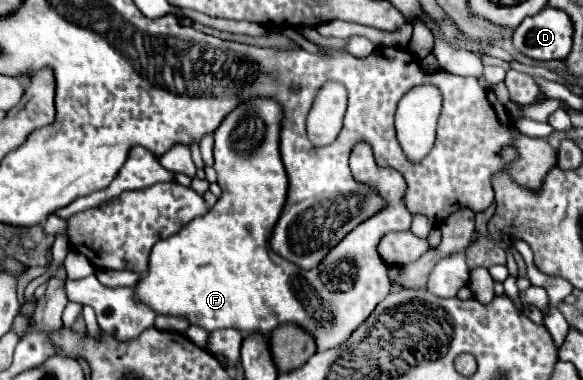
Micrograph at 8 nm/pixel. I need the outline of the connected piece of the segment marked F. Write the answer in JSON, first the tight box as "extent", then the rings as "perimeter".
{"extent":[136,97,428,351],"perimeter":[[[262,97],[240,105],[222,121],[220,129],[216,129],[214,133],[214,169],[218,173],[222,197],[208,211],[208,215],[190,221],[176,235],[154,245],[150,253],[148,273],[136,285],[136,293],[140,293],[140,297],[144,297],[144,301],[148,301],[148,305],[152,305],[158,315],[180,315],[190,319],[192,325],[200,325],[208,331],[234,327],[244,335],[268,335],[272,329],[276,329],[276,325],[296,321],[296,325],[304,325],[304,329],[308,329],[308,333],[316,337],[318,351],[324,351],[346,341],[348,335],[390,293],[392,283],[388,281],[388,265],[384,263],[414,263],[416,257],[422,257],[428,251],[428,241],[408,231],[412,225],[412,215],[402,203],[404,179],[394,169],[380,169],[374,161],[372,149],[368,147],[368,143],[362,141],[356,143],[356,147],[352,149],[350,169],[360,183],[374,185],[378,193],[388,201],[388,205],[368,221],[360,223],[352,233],[348,233],[338,243],[336,251],[328,251],[328,257],[320,263],[320,267],[304,271],[276,255],[270,249],[268,241],[288,193],[288,177],[278,149],[280,115],[280,105]]]}

